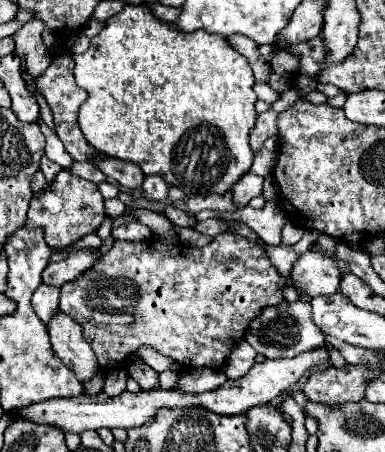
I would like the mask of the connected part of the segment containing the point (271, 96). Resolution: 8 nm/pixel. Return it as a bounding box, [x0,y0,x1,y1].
[254,84,280,104]

